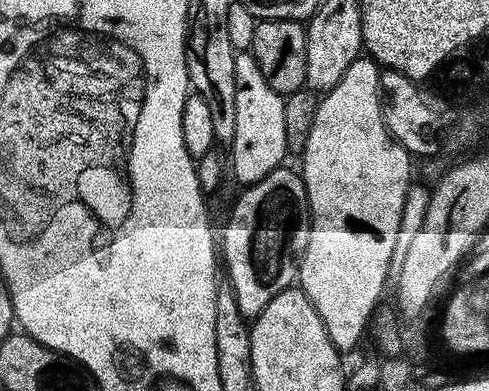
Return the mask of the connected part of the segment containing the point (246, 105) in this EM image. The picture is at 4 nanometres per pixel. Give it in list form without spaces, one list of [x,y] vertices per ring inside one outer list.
[[[235,52],[234,54],[234,81],[236,82],[236,114],[234,115],[234,137],[228,145],[230,152],[230,162],[228,164],[234,167],[234,176],[239,180],[239,185],[245,186],[260,182],[260,178],[283,167],[285,156],[288,156],[286,147],[286,139],[284,138],[284,106],[286,105],[283,93],[272,90],[272,86],[268,86],[268,78],[264,78],[264,74],[260,70],[260,66],[256,62],[254,53]]]

